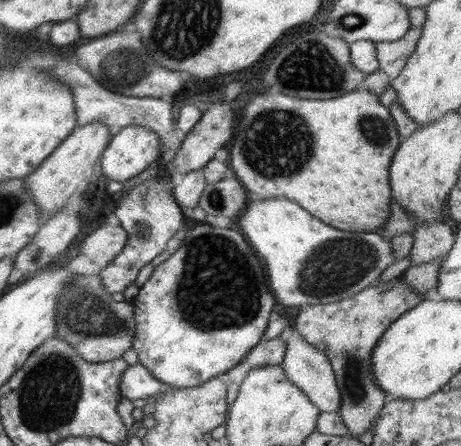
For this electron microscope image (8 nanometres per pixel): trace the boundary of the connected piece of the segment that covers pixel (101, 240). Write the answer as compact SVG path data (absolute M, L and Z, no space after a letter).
M112 219L84 238L80 252L101 270L122 252L126 242L127 231Z

